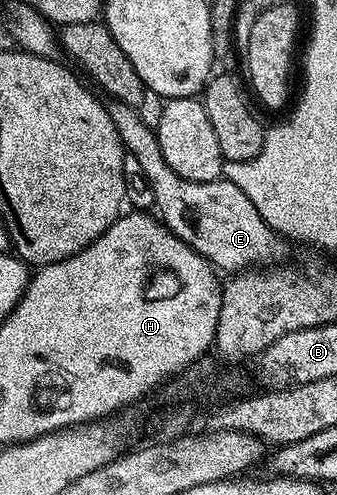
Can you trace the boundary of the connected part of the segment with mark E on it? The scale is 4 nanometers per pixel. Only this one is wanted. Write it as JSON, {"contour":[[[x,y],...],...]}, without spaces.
{"contour":[[[112,101],[107,111],[117,128],[117,136],[123,142],[124,151],[141,164],[141,172],[145,172],[153,187],[155,210],[163,225],[211,263],[216,271],[228,270],[226,273],[234,276],[244,270],[286,263],[283,261],[287,258],[288,243],[271,230],[265,220],[261,220],[261,212],[253,208],[253,200],[249,200],[237,184],[226,180],[194,182],[177,176],[177,172],[165,164],[165,156],[161,156],[158,133],[145,124],[133,108]]]}

